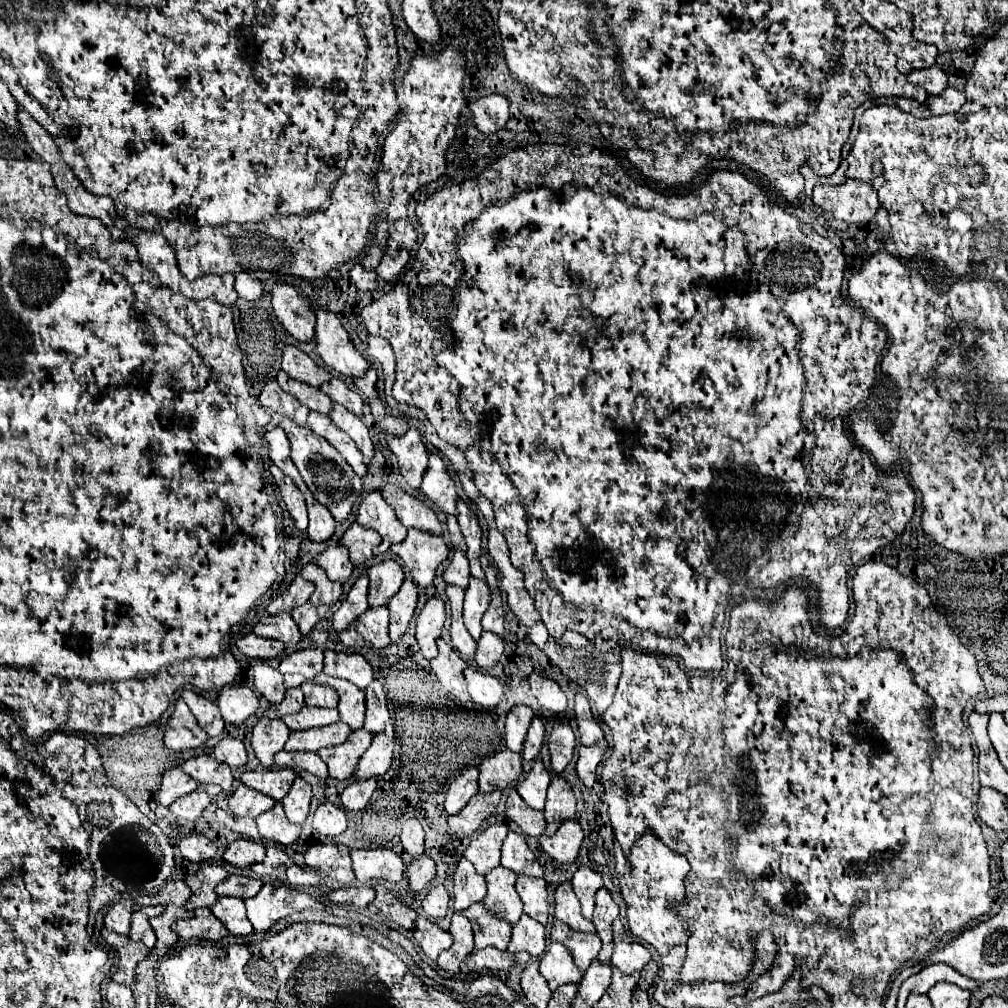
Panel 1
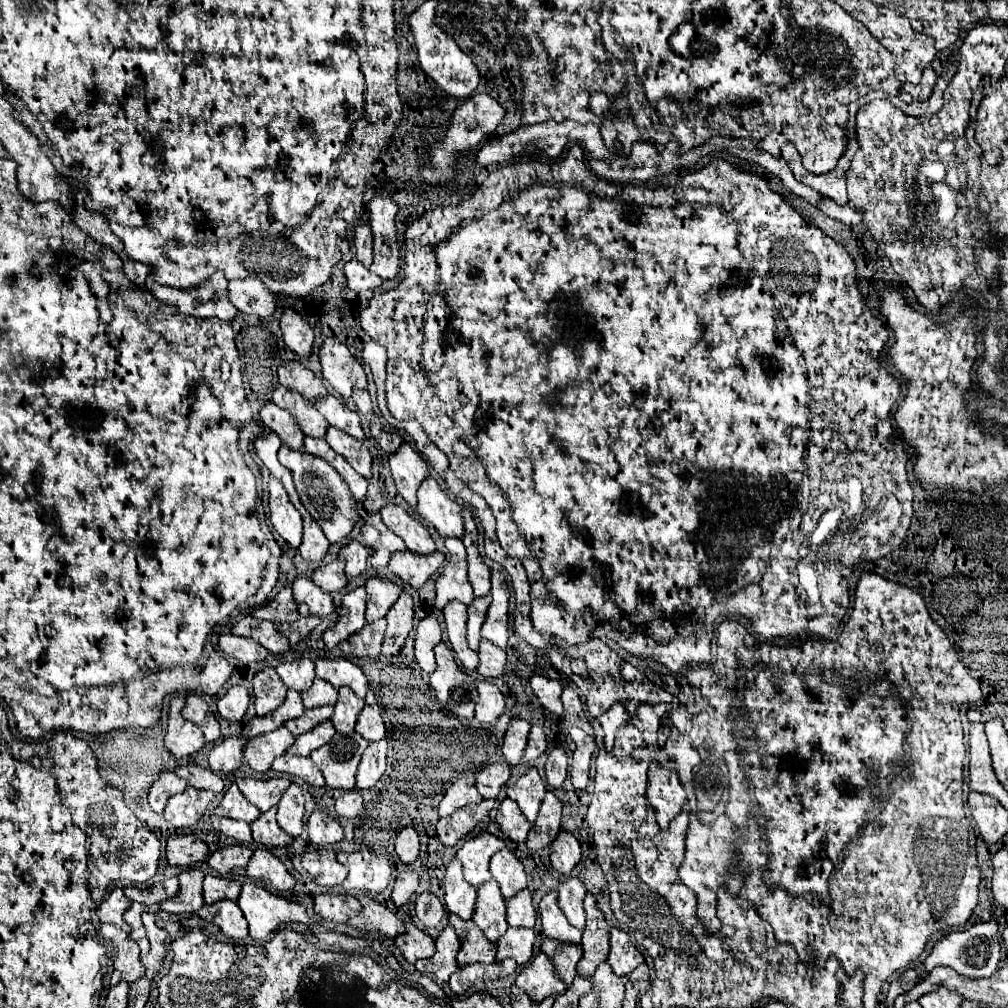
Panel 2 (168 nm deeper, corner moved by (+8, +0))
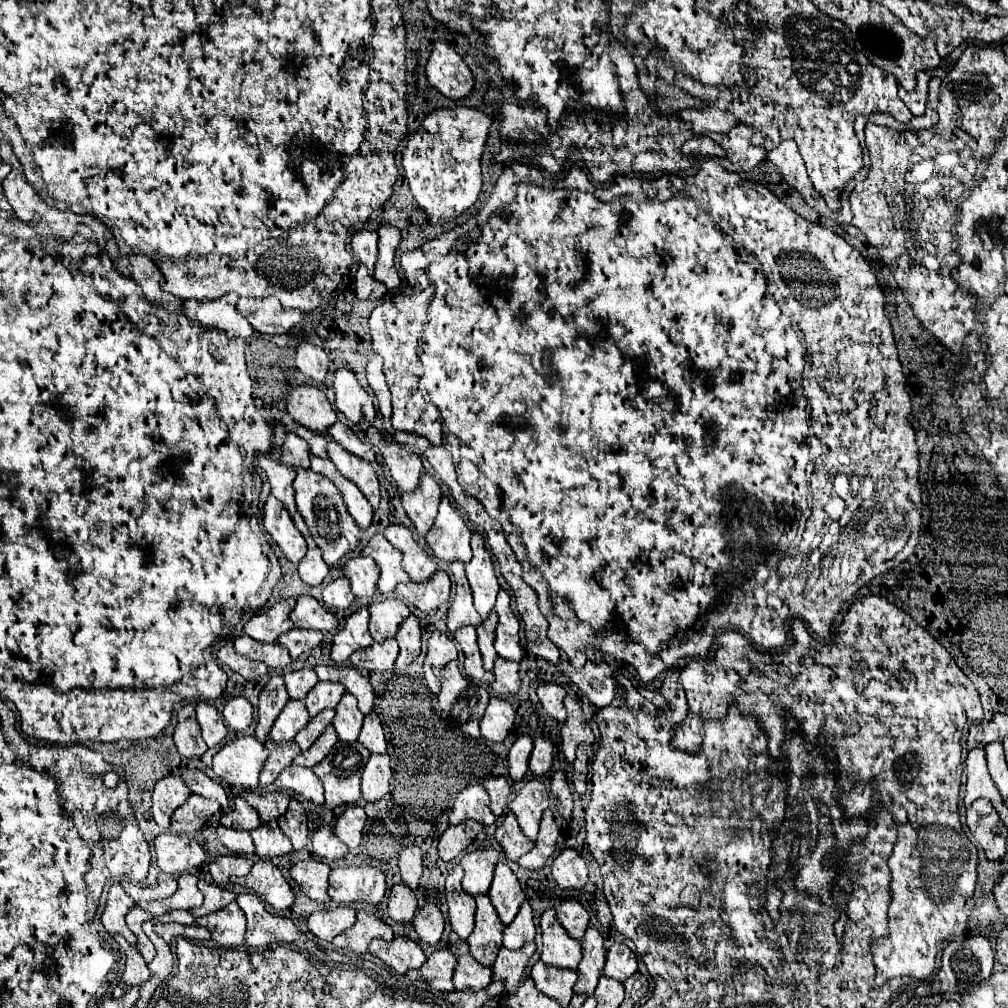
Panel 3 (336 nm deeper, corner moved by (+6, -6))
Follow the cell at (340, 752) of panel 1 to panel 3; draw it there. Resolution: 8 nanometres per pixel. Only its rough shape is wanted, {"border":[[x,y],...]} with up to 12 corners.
{"border":[[343,743],[313,767],[325,805],[361,799],[369,751]]}

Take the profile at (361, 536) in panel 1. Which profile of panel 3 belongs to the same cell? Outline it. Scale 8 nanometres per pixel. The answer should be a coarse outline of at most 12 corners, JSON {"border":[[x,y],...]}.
{"border":[[353,557],[343,565],[355,597],[377,589],[377,565],[371,557]]}

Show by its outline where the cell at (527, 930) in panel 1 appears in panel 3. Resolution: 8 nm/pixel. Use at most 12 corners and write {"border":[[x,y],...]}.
{"border":[[501,947],[493,963],[493,981],[515,987],[535,953],[521,949]]}

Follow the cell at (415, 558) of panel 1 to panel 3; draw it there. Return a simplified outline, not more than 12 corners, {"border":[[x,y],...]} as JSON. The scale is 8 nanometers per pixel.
{"border":[[449,575],[397,585],[407,605],[429,613],[449,597]]}

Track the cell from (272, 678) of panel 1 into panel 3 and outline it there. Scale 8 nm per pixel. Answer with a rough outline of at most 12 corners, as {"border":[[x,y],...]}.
{"border":[[273,675],[259,693],[255,737],[267,733],[289,701],[283,677]]}

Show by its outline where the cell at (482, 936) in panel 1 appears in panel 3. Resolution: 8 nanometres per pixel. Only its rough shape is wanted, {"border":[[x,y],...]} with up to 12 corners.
{"border":[[449,933],[449,951],[457,957],[455,989],[481,989],[493,969],[477,965],[465,941]]}

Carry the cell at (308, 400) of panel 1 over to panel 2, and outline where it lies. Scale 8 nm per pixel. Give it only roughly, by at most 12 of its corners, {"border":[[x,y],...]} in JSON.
{"border":[[277,385],[273,403],[291,413],[309,437],[325,435],[329,425],[313,403]]}

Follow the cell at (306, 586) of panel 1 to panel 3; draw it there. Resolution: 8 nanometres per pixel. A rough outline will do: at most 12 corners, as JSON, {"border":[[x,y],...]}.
{"border":[[295,597],[277,601],[257,613],[245,633],[275,643],[295,627],[289,619]]}

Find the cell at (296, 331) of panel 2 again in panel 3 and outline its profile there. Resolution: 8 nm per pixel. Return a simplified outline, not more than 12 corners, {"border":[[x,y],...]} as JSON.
{"border":[[301,341],[295,365],[323,383],[329,359],[323,349]]}

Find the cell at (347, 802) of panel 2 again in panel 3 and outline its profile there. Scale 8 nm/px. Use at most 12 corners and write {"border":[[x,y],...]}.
{"border":[[349,805],[333,831],[355,849],[361,843],[367,815],[361,805]]}

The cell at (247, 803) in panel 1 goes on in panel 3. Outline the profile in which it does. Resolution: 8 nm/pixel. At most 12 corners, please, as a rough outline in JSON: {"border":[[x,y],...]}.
{"border":[[243,797],[221,817],[229,829],[253,831],[261,825],[257,811]]}

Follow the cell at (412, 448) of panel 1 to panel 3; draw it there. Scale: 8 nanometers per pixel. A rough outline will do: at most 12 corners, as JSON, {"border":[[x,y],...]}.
{"border":[[429,473],[413,493],[401,493],[403,509],[421,537],[437,515],[441,489]]}

